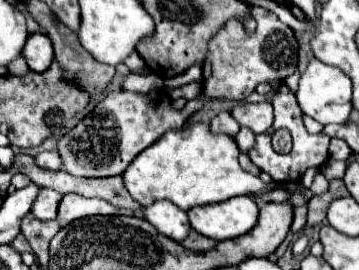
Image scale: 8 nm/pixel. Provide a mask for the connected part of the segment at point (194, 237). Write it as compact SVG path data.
M190 231L190 235L182 241L182 245L188 249L194 249L194 251L210 251L216 245L216 241L210 237L204 237L196 231Z

